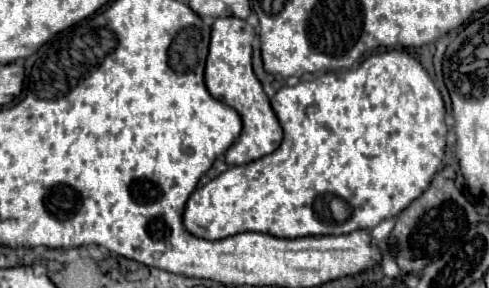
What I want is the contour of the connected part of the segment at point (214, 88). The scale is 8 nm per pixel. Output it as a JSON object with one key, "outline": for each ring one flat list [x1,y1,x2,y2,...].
{"outline":[[220,17,212,25,210,53,206,59,206,87,212,97,218,101,240,109,240,117,244,119,244,129,240,137,228,147,224,153,224,161,228,165,246,165,264,155,270,155,278,149,282,141,282,127,278,123,276,113,270,107,270,99,264,93,260,81,252,71,252,39,254,29,238,17]]}

